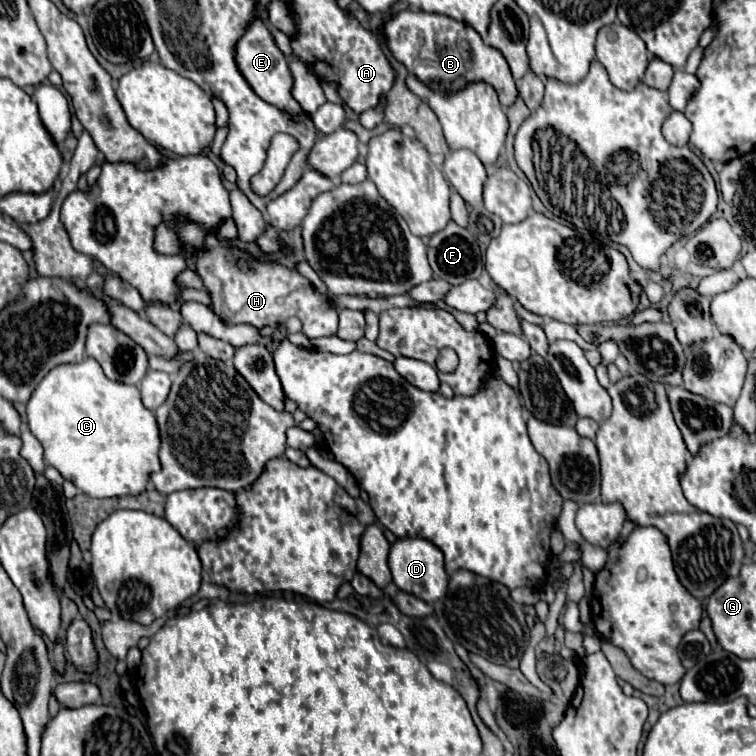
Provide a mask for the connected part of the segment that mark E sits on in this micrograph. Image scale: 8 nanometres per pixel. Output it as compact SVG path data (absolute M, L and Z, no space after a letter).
M253 20L245 28L245 34L239 38L239 42L235 44L235 62L237 62L239 72L243 74L243 78L249 82L249 86L253 88L253 92L259 98L263 98L265 102L269 102L285 112L303 112L301 106L295 102L295 98L291 96L293 78L291 78L287 60L285 60L283 52L275 46L273 36L269 34L267 26L261 20Z

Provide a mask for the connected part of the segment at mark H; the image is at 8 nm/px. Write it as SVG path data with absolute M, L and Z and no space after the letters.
M171 224L171 228L179 232L179 240L183 240L185 250L191 250L193 246L205 248L205 252L193 256L197 274L203 278L213 298L213 312L229 324L251 324L255 328L263 328L285 324L287 318L297 316L307 338L337 334L337 310L333 308L329 298L317 292L311 282L297 270L289 270L281 264L257 262L247 252L217 242L215 232L203 232L199 224Z

